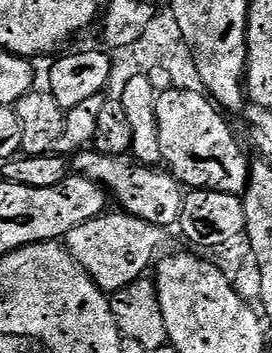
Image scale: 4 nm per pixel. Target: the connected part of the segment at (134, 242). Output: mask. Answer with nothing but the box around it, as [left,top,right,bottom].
[66,214,166,293]

